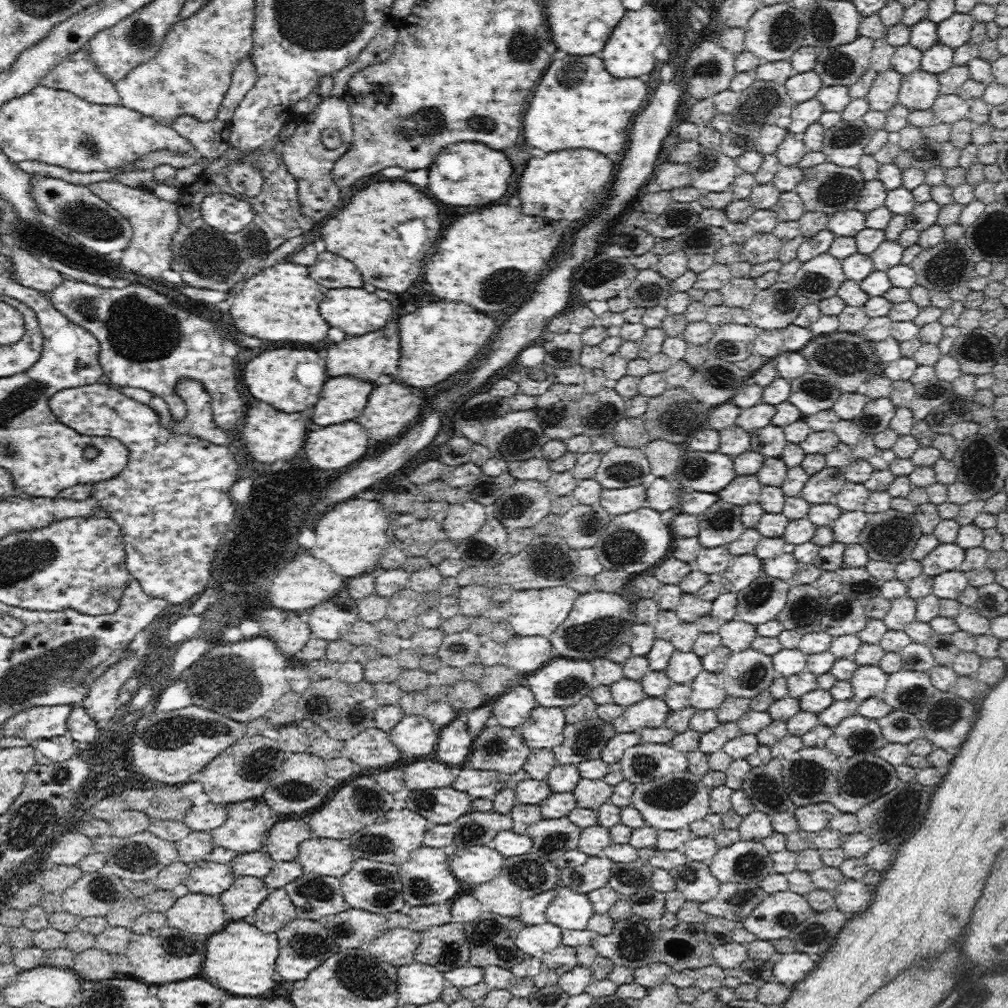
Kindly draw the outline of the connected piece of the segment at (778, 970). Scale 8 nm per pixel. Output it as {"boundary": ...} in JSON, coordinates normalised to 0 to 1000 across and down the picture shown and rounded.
{"boundary":[[[787,943],[769,949],[766,957],[769,972],[789,977],[811,957],[800,945]]]}

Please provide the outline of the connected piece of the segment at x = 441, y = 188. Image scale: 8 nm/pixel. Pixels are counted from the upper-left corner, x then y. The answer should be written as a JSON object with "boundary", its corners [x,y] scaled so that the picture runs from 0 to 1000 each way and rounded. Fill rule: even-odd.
{"boundary":[[[456,141],[440,147],[425,169],[425,188],[440,202],[450,204],[478,204],[500,194],[508,163],[498,151],[484,147],[482,143]]]}

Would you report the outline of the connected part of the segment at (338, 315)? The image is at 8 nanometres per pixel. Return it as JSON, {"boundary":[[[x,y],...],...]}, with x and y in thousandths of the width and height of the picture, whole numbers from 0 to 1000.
{"boundary":[[[331,286],[317,300],[317,310],[329,325],[357,333],[377,327],[385,319],[389,304],[361,286]]]}

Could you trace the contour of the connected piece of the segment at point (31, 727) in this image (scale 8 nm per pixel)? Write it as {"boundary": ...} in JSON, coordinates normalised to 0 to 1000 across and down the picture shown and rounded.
{"boundary":[[[69,698],[35,700],[17,706],[3,718],[4,731],[14,730],[28,735],[49,733],[66,728],[66,714],[71,704]]]}

